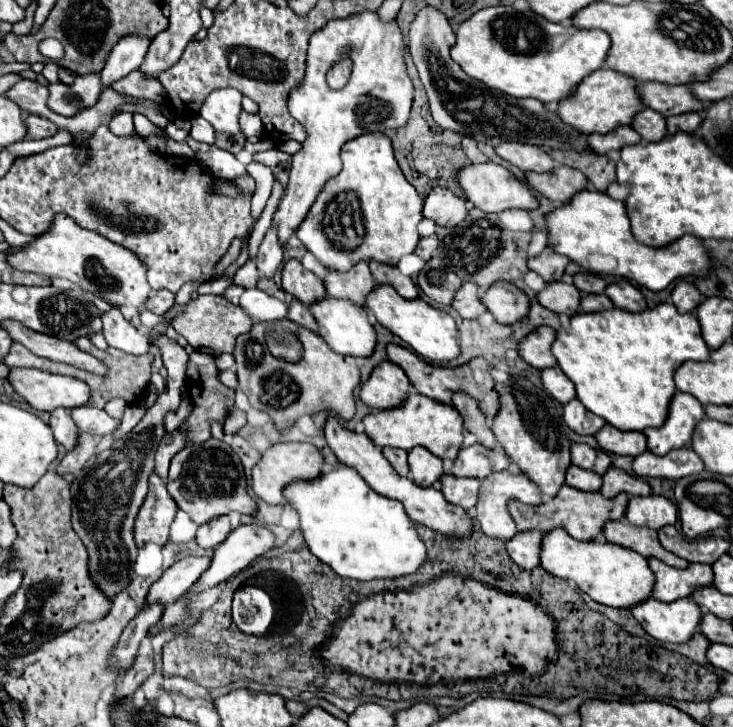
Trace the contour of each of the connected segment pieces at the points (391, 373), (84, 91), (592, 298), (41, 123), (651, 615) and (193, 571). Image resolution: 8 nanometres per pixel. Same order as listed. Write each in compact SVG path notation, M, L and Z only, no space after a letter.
M390 360L380 362L370 378L360 386L360 400L378 410L398 406L410 392L410 380L400 366Z
M100 72L76 76L72 84L62 84L62 82L50 84L48 90L50 90L48 106L62 116L74 116L76 112L92 106L98 100L102 92Z
M588 294L582 298L580 308L584 312L602 312L602 310L612 310L614 304L606 294Z
M28 114L24 122L26 122L26 136L32 138L32 140L48 138L48 136L52 136L52 134L58 132L58 128L56 128L52 122L46 122L46 120L40 118L40 116Z
M646 598L630 608L630 614L656 640L686 642L698 628L702 612L692 598L678 598L676 602L658 602Z
M182 558L176 564L172 564L148 590L146 604L166 604L172 600L178 600L208 568L210 558Z

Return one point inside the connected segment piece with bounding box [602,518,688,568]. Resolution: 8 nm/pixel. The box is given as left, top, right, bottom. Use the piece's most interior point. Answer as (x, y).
(641, 540)

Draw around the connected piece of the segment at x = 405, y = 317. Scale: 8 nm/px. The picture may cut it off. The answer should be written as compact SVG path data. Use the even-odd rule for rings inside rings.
M376 286L372 290L372 294L368 294L368 298L366 298L366 308L372 310L376 320L384 328L388 328L396 336L400 336L416 354L420 354L428 362L440 364L440 362L452 360L460 354L454 318L444 310L436 310L422 298L406 300L406 298L400 298L400 294L396 294L396 290L392 290L392 286Z

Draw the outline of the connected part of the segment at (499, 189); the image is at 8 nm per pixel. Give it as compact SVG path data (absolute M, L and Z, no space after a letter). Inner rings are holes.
M484 162L484 164L466 164L456 170L456 182L464 192L464 198L470 200L476 208L484 212L502 212L508 208L522 208L522 210L534 210L538 206L538 200L534 198L532 190L522 184L510 170L506 170L500 164Z

